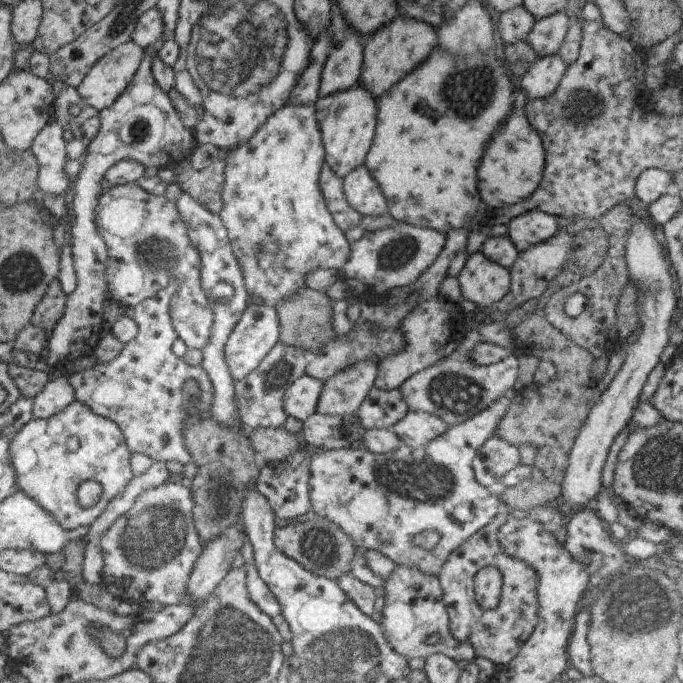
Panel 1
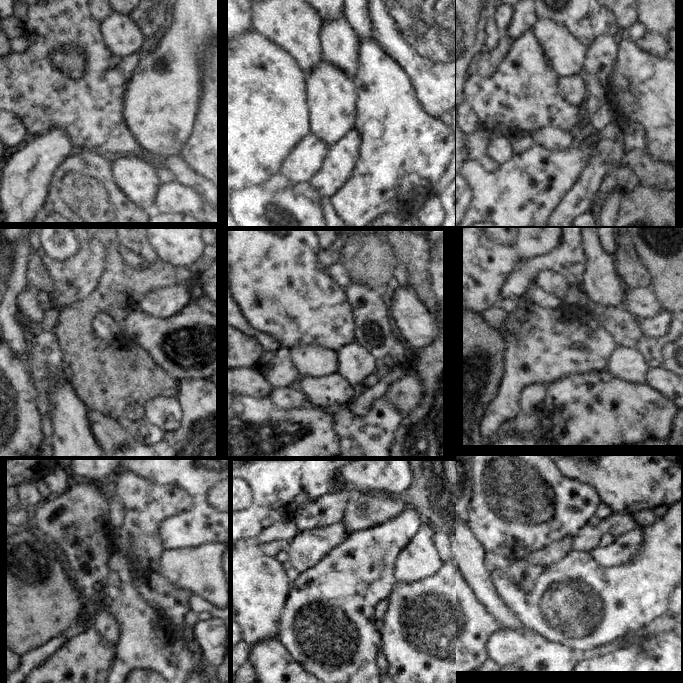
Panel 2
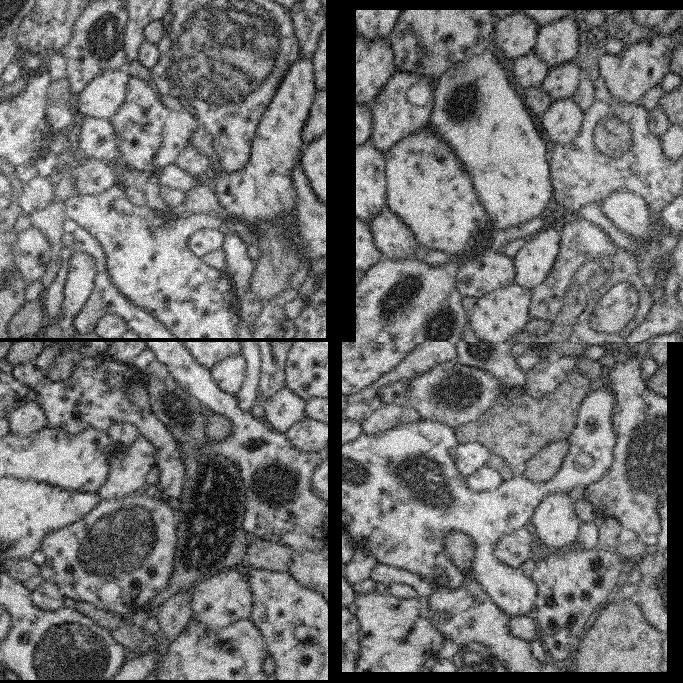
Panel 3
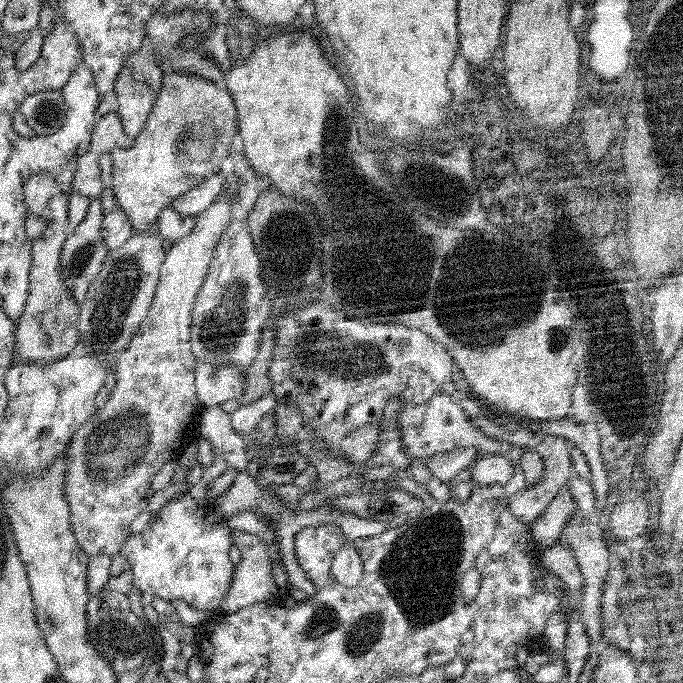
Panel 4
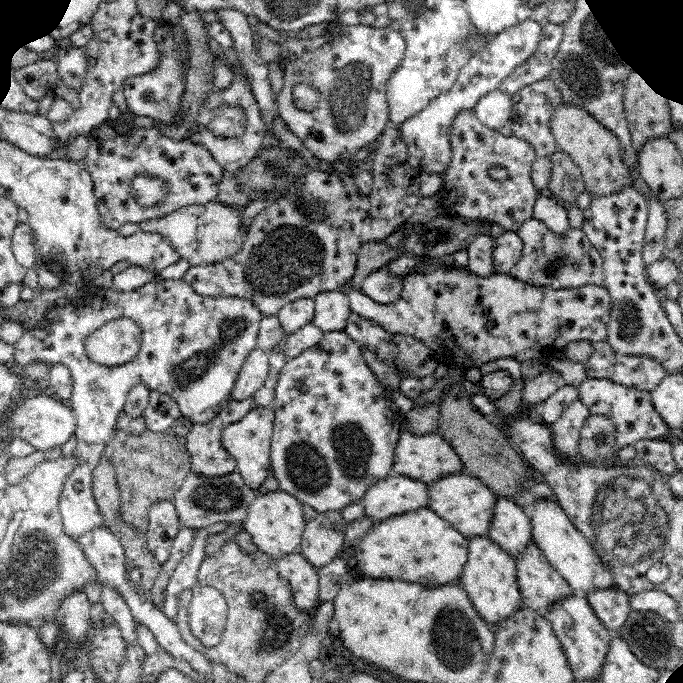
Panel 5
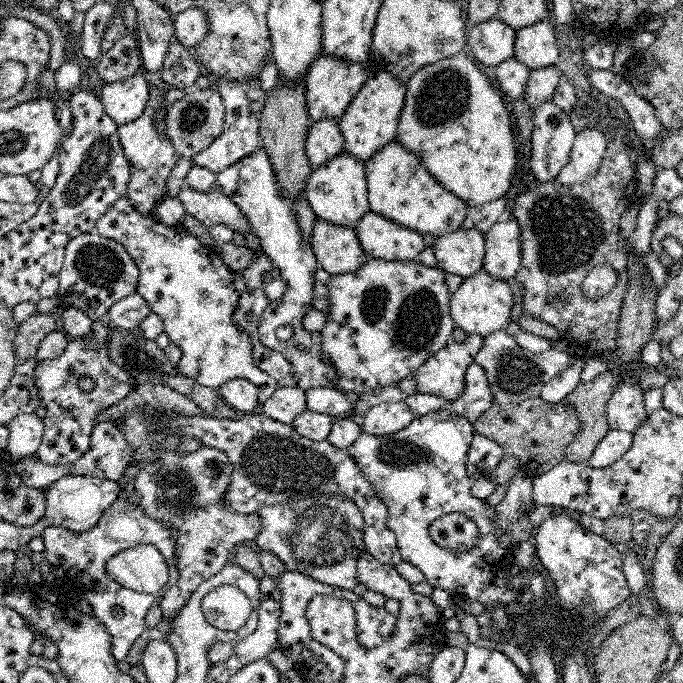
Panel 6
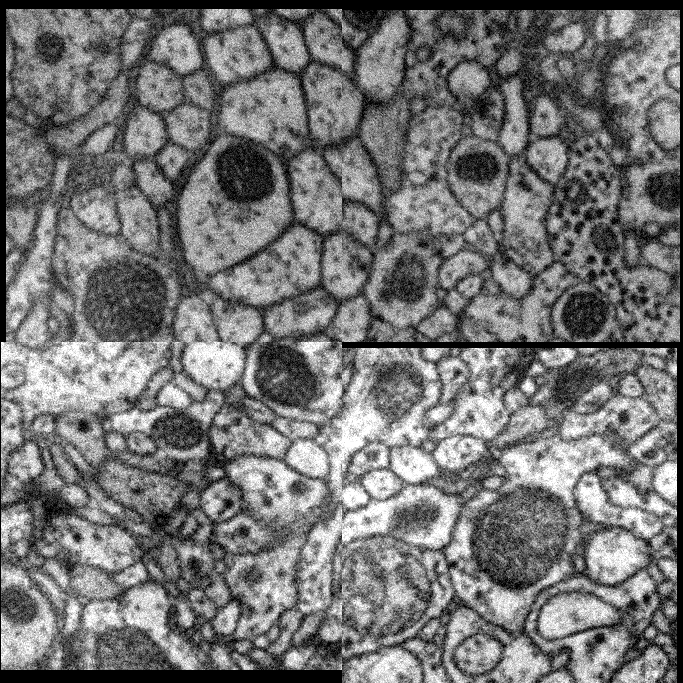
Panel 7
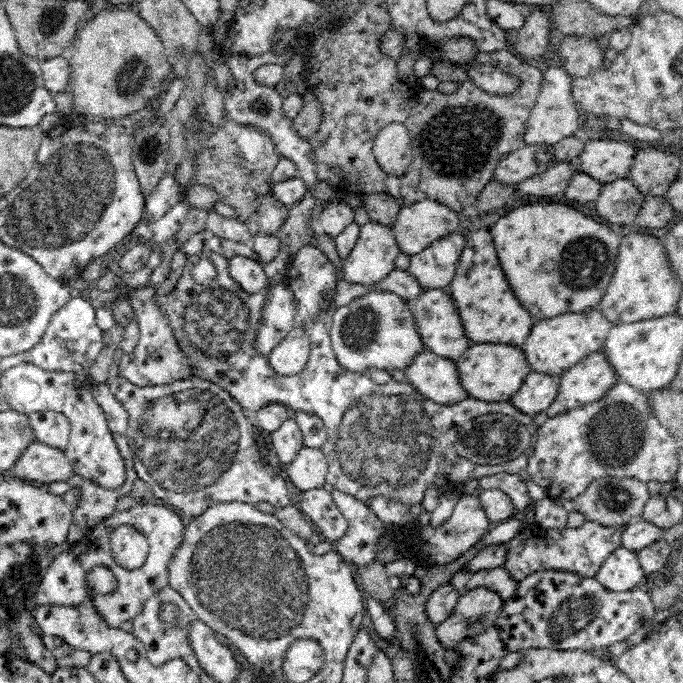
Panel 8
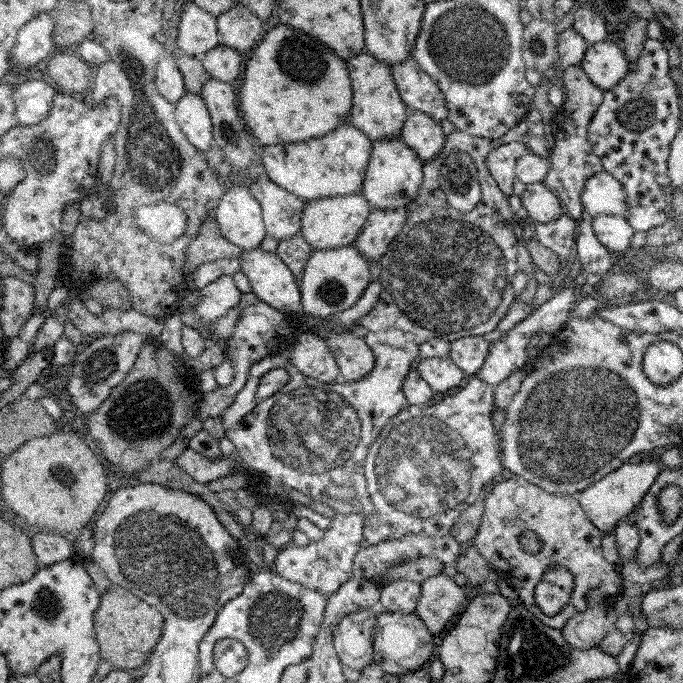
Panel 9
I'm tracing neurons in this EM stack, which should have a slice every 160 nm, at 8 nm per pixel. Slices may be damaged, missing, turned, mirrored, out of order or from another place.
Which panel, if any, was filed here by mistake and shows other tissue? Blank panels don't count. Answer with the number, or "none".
4

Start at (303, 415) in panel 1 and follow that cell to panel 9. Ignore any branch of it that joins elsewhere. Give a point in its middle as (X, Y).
(470, 353)

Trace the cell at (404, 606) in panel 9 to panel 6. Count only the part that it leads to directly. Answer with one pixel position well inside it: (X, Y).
(418, 635)

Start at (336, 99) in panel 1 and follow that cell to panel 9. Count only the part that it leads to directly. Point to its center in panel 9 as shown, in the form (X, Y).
(395, 174)

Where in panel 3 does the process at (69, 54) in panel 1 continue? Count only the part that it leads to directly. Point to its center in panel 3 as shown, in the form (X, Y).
(96, 44)

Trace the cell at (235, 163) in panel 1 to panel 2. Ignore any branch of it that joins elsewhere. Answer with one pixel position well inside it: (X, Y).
(404, 153)

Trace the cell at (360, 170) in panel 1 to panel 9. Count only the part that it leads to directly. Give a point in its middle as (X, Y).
(337, 222)

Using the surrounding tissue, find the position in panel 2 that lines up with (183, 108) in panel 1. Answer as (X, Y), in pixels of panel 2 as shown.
(486, 70)

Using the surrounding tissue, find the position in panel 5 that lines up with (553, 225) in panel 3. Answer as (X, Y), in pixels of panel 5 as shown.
(309, 626)

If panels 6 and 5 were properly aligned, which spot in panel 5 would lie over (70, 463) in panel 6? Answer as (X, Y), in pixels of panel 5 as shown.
(440, 109)

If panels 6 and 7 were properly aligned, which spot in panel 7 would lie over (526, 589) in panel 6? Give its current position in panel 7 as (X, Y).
(181, 639)

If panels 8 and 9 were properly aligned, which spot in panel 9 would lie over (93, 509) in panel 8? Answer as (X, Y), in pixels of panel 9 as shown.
(483, 573)

